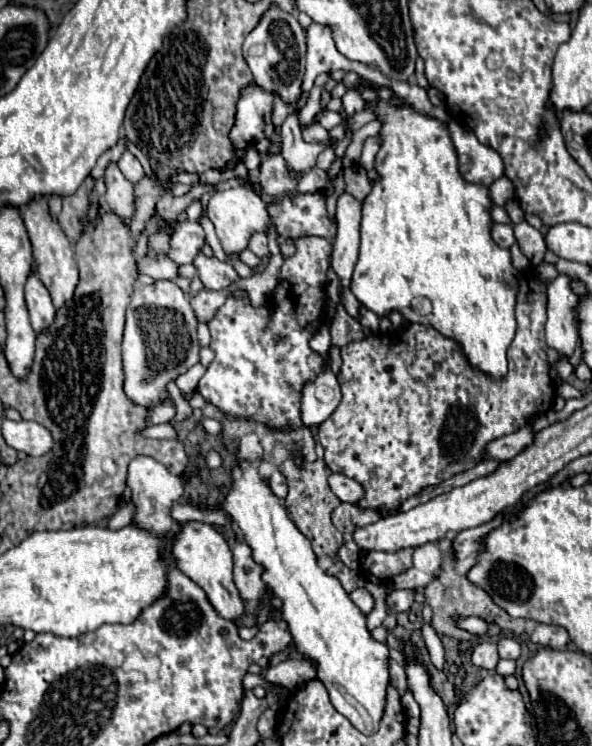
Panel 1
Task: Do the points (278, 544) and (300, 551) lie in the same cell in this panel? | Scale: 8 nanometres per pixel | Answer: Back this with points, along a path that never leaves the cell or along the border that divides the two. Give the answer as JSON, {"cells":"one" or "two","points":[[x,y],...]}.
{"cells":"one","points":[[293,538]]}

